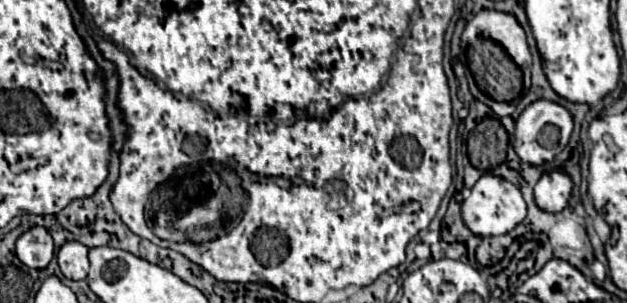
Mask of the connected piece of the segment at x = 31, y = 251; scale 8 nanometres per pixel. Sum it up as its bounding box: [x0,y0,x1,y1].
[17,227,53,269]

